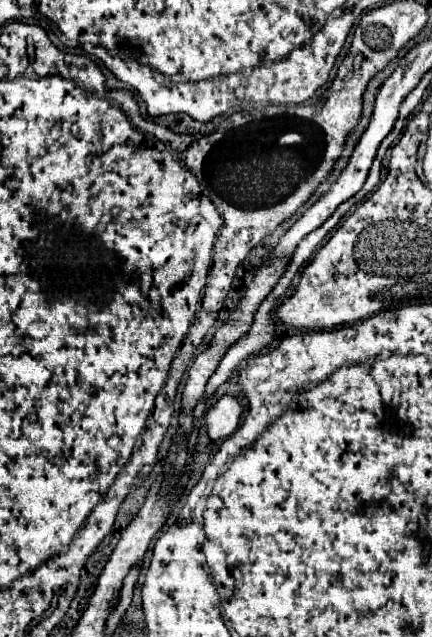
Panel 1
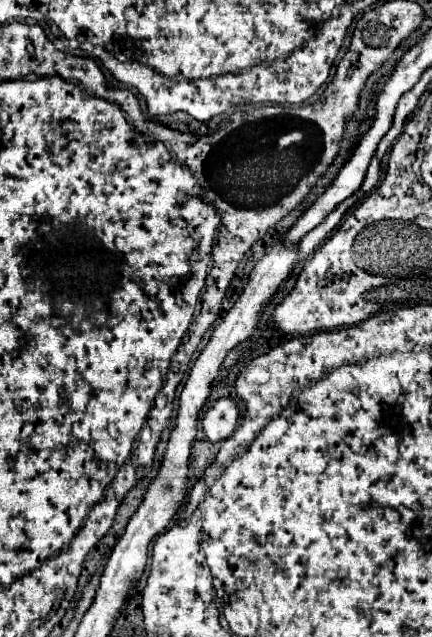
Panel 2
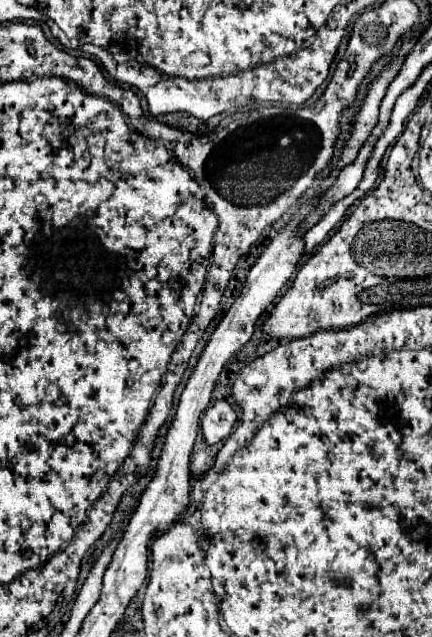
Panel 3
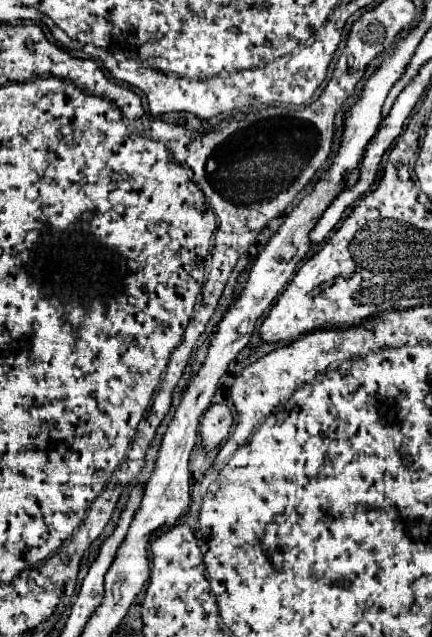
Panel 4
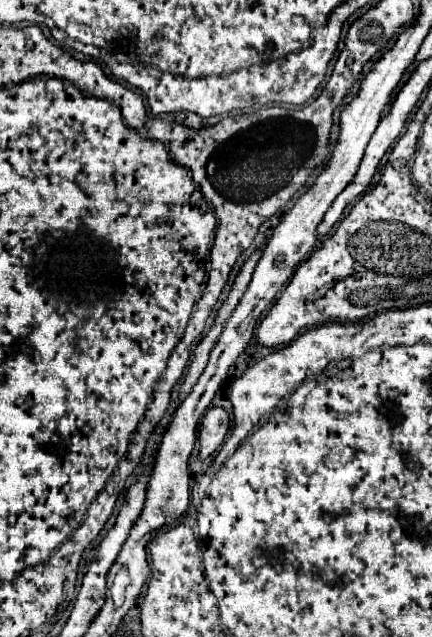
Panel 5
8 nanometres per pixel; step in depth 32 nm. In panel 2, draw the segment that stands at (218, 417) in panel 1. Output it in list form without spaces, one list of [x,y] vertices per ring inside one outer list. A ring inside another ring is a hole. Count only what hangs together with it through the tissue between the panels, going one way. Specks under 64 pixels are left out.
[[[230,398],[216,400],[202,416],[202,428],[210,442],[226,440],[238,424],[238,406]]]

